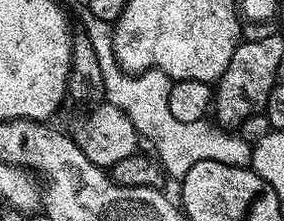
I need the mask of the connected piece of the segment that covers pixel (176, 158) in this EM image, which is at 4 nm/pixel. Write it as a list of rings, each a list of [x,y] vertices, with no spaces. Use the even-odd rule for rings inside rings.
[[[88,16],[85,35],[93,43],[93,52],[97,54],[97,63],[101,66],[101,76],[105,78],[106,104],[117,107],[129,115],[137,127],[140,138],[152,145],[154,156],[168,178],[182,179],[197,163],[213,159],[217,163],[229,163],[229,167],[248,167],[251,163],[252,142],[239,136],[238,132],[228,131],[210,120],[204,119],[193,123],[181,123],[173,108],[173,82],[165,71],[147,69],[143,73],[128,73],[122,69],[113,47],[115,30],[109,22],[102,22]]]

